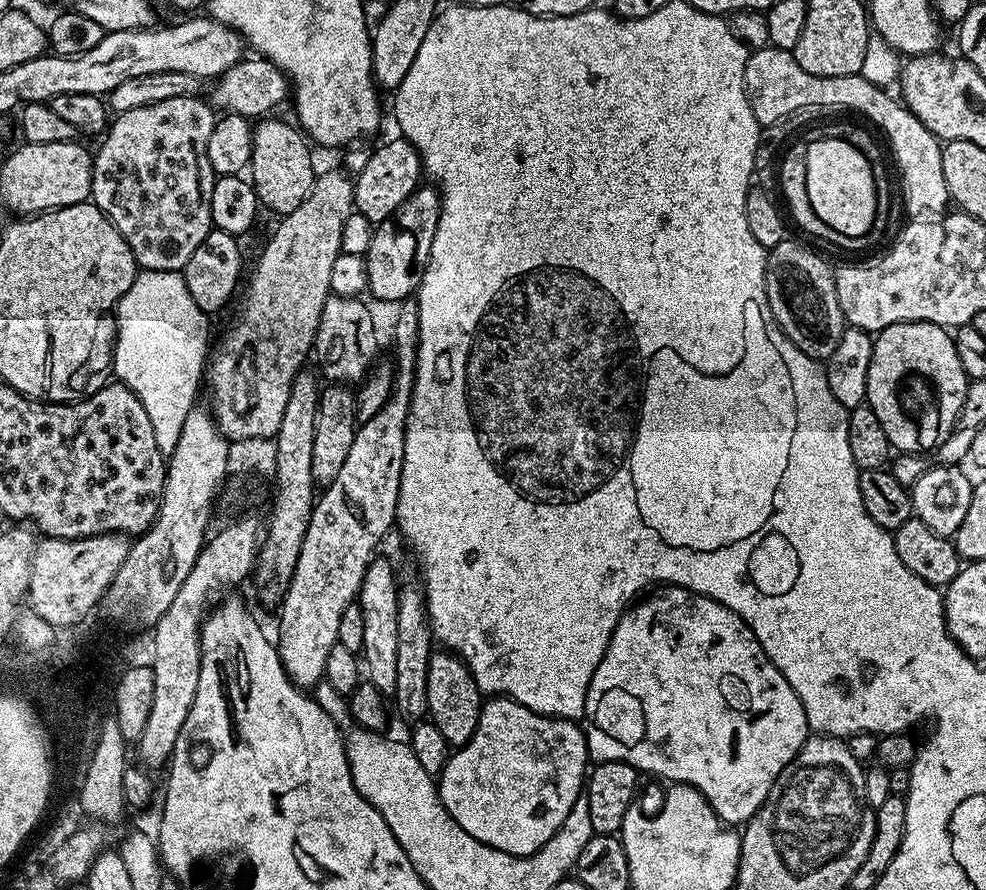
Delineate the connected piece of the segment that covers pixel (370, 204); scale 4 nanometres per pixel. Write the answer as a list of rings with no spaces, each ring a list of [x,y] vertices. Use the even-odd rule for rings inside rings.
[[[395,139],[389,144],[382,145],[380,149],[375,149],[370,162],[366,162],[363,170],[355,173],[354,176],[352,198],[355,211],[370,218],[370,222],[374,226],[381,224],[383,220],[389,220],[394,214],[394,210],[398,210],[398,206],[402,206],[402,202],[406,202],[406,198],[410,198],[410,194],[422,180],[422,165],[416,148],[409,140]]]

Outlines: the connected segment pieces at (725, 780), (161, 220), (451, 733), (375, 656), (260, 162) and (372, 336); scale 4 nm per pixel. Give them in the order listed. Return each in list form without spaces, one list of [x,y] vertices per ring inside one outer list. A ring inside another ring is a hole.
[[[664,586],[659,591],[657,596],[652,596],[649,600],[641,599],[621,614],[618,626],[606,646],[606,654],[602,662],[598,662],[598,670],[594,670],[594,678],[590,678],[584,703],[584,716],[592,724],[583,725],[584,737],[588,740],[588,755],[596,762],[602,760],[626,762],[641,773],[653,772],[656,776],[665,776],[672,784],[689,784],[703,794],[706,802],[710,802],[710,806],[725,824],[743,826],[764,805],[778,774],[786,770],[786,766],[798,754],[800,747],[808,741],[810,729],[806,710],[790,682],[786,682],[778,666],[770,662],[766,650],[762,650],[758,638],[739,614],[722,606],[716,600],[689,592],[687,588]]]
[[[176,97],[121,112],[103,133],[100,149],[95,149],[92,158],[90,200],[102,210],[118,234],[122,234],[141,269],[180,272],[186,262],[190,262],[190,254],[202,246],[206,234],[212,231],[210,194],[214,173],[210,158],[206,158],[206,142],[210,142],[210,130],[214,130],[217,119],[217,113],[207,99]]]
[[[436,650],[430,656],[426,679],[426,702],[427,719],[434,726],[438,726],[442,738],[446,738],[449,746],[458,749],[470,740],[478,726],[482,693],[474,682],[470,670],[455,652]]]
[[[374,558],[366,566],[355,603],[359,604],[362,610],[363,633],[360,652],[367,683],[376,686],[384,697],[392,698],[397,677],[399,587],[391,562],[380,559]]]
[[[264,118],[252,130],[252,163],[250,183],[256,191],[256,199],[272,212],[287,214],[298,210],[310,194],[312,184],[318,175],[312,169],[312,156],[308,153],[309,141],[297,128],[273,118]]]
[[[329,295],[322,306],[322,316],[316,331],[314,360],[316,356],[320,363],[319,375],[324,375],[325,381],[352,386],[363,381],[373,367],[376,360],[376,324],[372,321],[371,310],[362,301],[355,296]]]

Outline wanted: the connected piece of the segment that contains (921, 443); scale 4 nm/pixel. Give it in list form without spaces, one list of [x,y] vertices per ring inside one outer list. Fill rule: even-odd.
[[[895,324],[875,333],[868,375],[867,403],[878,414],[886,438],[900,454],[928,454],[940,447],[954,430],[966,402],[969,378],[958,358],[956,341],[936,324]]]

